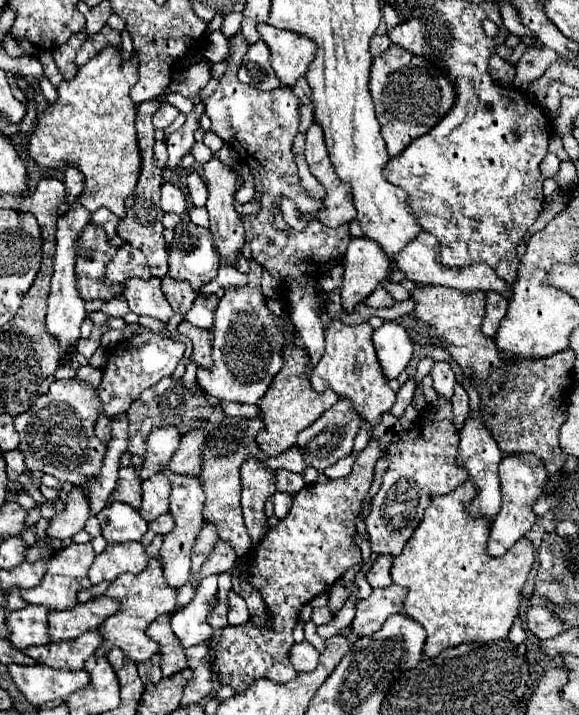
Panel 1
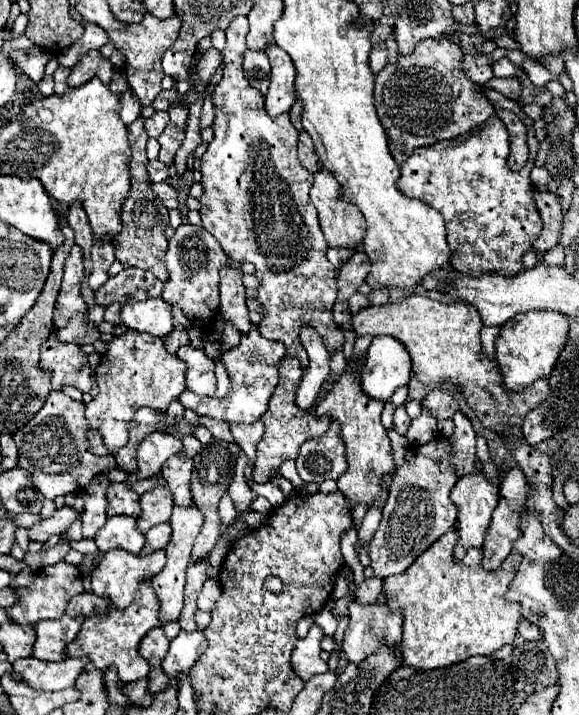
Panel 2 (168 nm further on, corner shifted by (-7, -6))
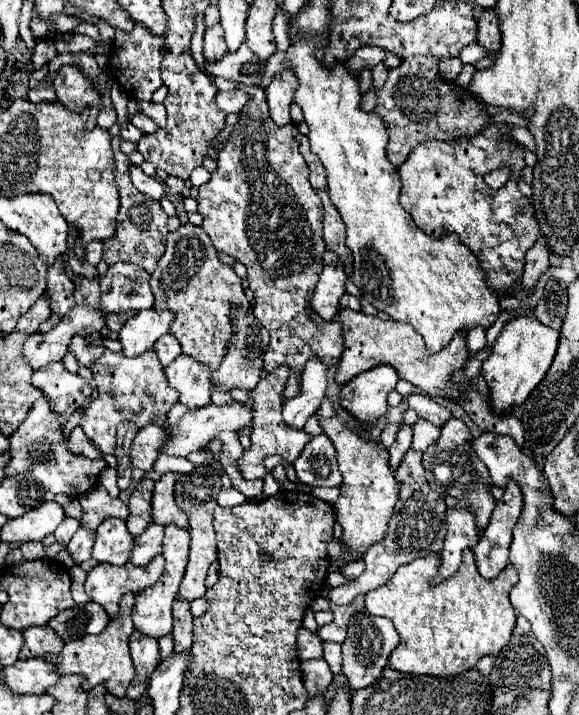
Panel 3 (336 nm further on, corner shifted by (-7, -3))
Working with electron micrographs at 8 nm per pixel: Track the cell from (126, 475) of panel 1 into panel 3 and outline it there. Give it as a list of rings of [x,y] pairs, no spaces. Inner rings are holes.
[[[96,485],[88,493],[80,495],[78,501],[82,505],[80,527],[84,527],[88,531],[94,531],[100,525],[100,521],[104,521],[108,517],[118,517],[118,519],[128,517],[128,507],[120,499],[110,497],[102,485]]]

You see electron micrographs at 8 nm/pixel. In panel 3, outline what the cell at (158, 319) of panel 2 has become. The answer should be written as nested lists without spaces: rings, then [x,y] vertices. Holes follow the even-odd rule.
[[[146,309],[146,311],[136,313],[122,325],[122,329],[118,333],[122,353],[126,357],[136,357],[136,355],[152,349],[152,345],[170,331],[172,321],[174,321],[174,317],[168,311],[158,313],[154,309]]]

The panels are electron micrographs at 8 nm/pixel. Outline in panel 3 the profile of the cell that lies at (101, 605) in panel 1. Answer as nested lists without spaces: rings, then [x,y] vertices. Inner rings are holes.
[[[28,627],[22,631],[24,635],[24,647],[20,651],[20,659],[30,659],[30,657],[42,657],[46,653],[58,655],[64,647],[56,633],[52,633],[48,627]]]

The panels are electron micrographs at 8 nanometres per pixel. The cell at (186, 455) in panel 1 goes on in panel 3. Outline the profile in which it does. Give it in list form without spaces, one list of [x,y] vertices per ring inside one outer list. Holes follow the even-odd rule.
[[[166,473],[154,485],[150,517],[152,517],[154,523],[164,525],[164,527],[170,525],[170,523],[174,523],[180,529],[186,529],[188,527],[188,517],[184,517],[184,513],[180,513],[180,509],[176,509],[174,481],[176,481],[176,473]]]

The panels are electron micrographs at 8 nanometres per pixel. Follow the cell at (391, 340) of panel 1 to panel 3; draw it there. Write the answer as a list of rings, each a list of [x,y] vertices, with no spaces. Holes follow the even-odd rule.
[[[378,365],[376,369],[370,369],[368,373],[360,373],[360,377],[354,377],[352,381],[348,381],[348,385],[342,387],[340,407],[348,411],[350,415],[354,415],[360,425],[372,425],[388,413],[386,395],[396,387],[396,383],[398,383],[396,371],[390,365]]]

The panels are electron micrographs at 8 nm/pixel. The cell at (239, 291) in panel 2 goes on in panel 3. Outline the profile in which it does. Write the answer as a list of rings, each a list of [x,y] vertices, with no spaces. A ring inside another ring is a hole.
[[[242,309],[232,311],[232,325],[234,325],[234,333],[228,343],[226,355],[220,361],[220,367],[210,375],[210,379],[218,391],[232,391],[236,387],[252,391],[262,377],[262,363],[264,363],[262,355],[268,351],[270,335],[268,335],[268,329],[264,329],[254,315],[248,315]]]

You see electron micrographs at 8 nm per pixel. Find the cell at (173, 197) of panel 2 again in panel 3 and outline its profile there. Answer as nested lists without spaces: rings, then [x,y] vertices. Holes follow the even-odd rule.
[[[132,167],[132,169],[130,169],[130,181],[134,183],[134,187],[136,187],[138,191],[150,195],[150,197],[156,199],[156,201],[162,199],[162,195],[166,195],[166,193],[164,193],[164,185],[162,185],[160,181],[156,181],[154,177],[144,175],[144,171],[142,171],[140,167]]]

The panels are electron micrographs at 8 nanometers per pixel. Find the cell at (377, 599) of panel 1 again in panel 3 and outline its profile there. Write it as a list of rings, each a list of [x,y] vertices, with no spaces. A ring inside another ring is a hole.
[[[356,613],[356,617],[352,617],[352,625],[348,625],[348,635],[342,643],[342,657],[344,657],[342,671],[346,675],[348,687],[356,691],[356,689],[372,685],[376,677],[382,675],[388,663],[388,657],[392,649],[396,649],[398,643],[400,643],[400,637],[392,621],[382,619],[382,617],[368,617],[368,613]]]

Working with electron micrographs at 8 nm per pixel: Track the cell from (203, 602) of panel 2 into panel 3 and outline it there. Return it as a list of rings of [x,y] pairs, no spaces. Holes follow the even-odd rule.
[[[198,465],[192,473],[188,475],[178,475],[178,481],[174,485],[174,497],[176,497],[176,505],[188,515],[188,529],[190,529],[190,559],[188,559],[188,567],[186,567],[186,575],[182,579],[180,591],[178,591],[178,599],[182,601],[194,601],[198,597],[206,595],[206,587],[204,587],[204,579],[206,579],[206,571],[210,567],[212,561],[216,561],[216,535],[214,535],[214,527],[212,527],[212,513],[216,507],[216,497],[218,491],[222,489],[220,477],[212,467],[202,467]]]

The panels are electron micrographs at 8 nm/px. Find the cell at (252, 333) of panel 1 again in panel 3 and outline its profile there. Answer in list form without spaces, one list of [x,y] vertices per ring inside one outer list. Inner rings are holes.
[[[176,403],[170,411],[168,411],[168,427],[166,427],[166,441],[162,445],[162,453],[166,455],[176,455],[176,457],[188,457],[192,451],[204,449],[212,439],[216,439],[216,435],[220,431],[240,431],[244,427],[248,427],[252,423],[252,405],[240,405],[240,403],[232,403],[232,405],[206,405],[204,409],[184,409],[184,405]]]

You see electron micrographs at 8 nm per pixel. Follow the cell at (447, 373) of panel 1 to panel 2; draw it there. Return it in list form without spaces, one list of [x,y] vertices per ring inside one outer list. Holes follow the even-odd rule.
[[[432,390],[422,404],[432,412],[432,416],[436,420],[444,420],[444,418],[452,418],[454,412],[458,410],[458,400],[454,398],[454,394],[450,390]]]

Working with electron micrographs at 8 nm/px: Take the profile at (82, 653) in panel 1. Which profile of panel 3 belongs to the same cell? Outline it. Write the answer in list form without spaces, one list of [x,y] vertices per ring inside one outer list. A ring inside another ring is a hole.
[[[42,657],[16,661],[2,669],[4,683],[16,695],[42,695],[50,685],[58,681],[56,667],[46,663]]]

